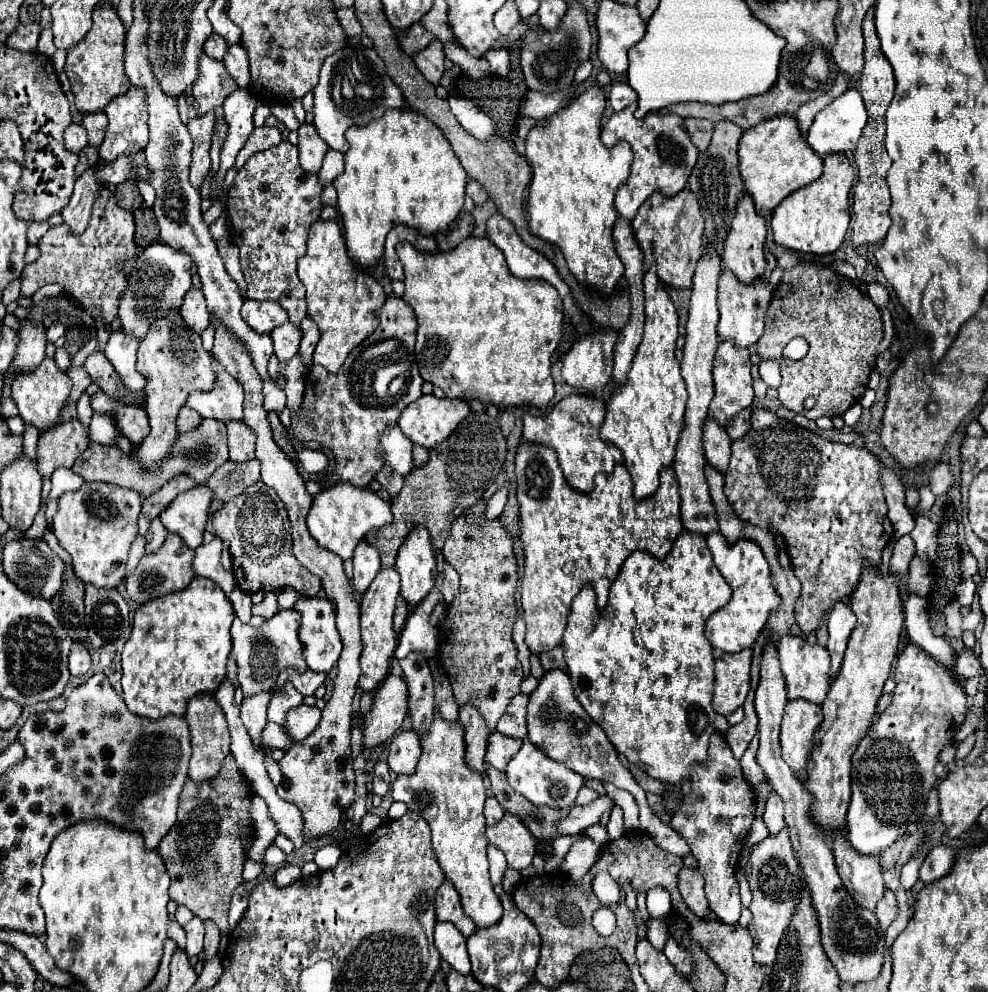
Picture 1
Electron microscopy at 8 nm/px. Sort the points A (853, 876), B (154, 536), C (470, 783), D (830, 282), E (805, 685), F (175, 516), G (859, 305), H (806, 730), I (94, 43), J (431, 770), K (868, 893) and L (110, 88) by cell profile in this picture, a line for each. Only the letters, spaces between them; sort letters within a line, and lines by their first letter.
A K
B
C J
D G
E
F
H
I L

